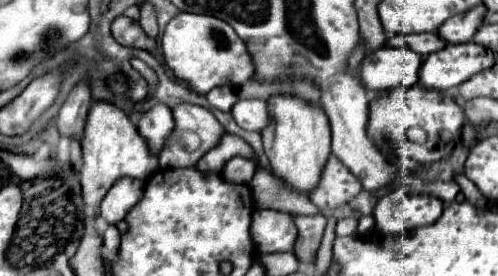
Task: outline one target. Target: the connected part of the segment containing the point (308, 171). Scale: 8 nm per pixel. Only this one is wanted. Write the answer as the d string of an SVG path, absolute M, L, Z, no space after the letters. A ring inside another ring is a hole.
M275 96L267 102L267 110L271 116L271 124L263 132L263 146L265 146L265 154L269 158L271 172L275 178L283 180L291 190L309 196L311 190L317 188L317 184L321 180L321 172L325 168L325 162L331 156L331 130L329 130L325 112L321 110L319 104L315 104L315 106L305 104L303 100L299 100L295 96Z

